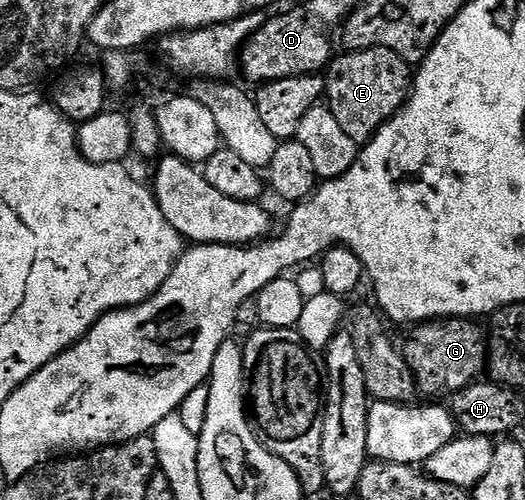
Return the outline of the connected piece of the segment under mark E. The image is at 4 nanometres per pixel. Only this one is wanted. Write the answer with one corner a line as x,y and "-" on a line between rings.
366,48
360,52
344,51
336,55
325,69
325,104
330,108
333,118
337,118
341,130
353,138
356,146
362,146
379,133
379,128
387,124
395,113
407,103
413,88
413,68
401,59
393,50
384,48

